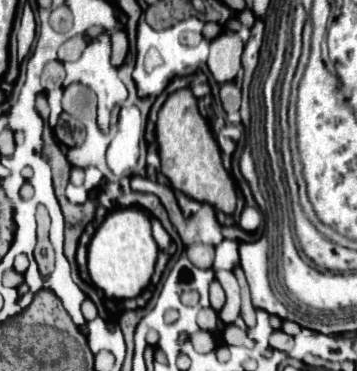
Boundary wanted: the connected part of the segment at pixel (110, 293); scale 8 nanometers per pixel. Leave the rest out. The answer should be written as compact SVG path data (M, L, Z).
M136 207L116 209L106 215L88 245L88 275L108 299L134 299L150 283L156 257L158 245L152 237L150 219Z

